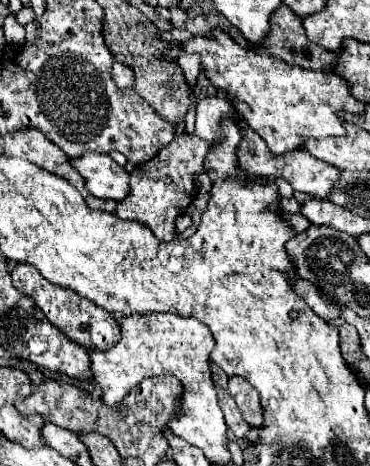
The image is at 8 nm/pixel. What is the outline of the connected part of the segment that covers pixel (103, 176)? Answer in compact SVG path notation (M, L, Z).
M83 154L83 158L71 160L71 164L85 178L87 190L103 200L125 200L131 192L129 172L121 168L111 156L105 154Z

